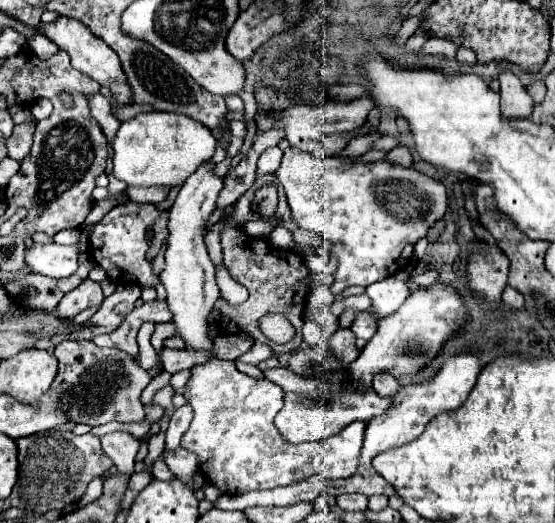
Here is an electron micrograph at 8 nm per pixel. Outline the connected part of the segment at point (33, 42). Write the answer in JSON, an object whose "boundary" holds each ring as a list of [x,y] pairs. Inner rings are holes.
{"boundary":[[[34,34],[30,40],[28,40],[28,46],[30,50],[40,58],[40,60],[48,60],[50,56],[54,56],[54,52],[58,52],[58,46],[54,42],[50,42],[46,36],[40,36],[40,34]]]}

